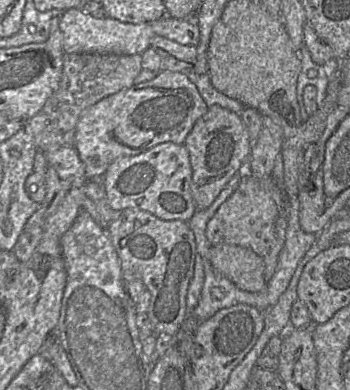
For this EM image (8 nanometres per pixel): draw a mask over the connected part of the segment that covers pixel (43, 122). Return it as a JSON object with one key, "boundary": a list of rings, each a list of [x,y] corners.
{"boundary":[[[64,54],[57,89],[43,108],[25,122],[23,128],[43,153],[61,147],[74,147],[76,126],[82,113],[103,98],[134,85],[134,79],[141,70],[141,54]]]}

